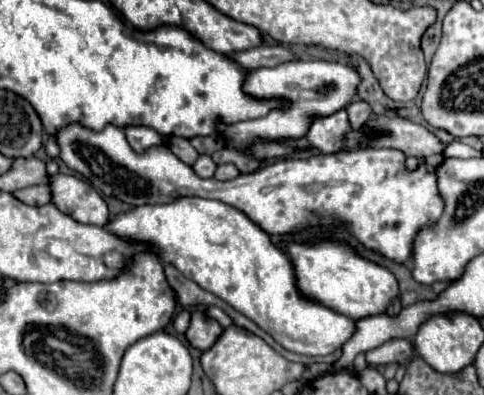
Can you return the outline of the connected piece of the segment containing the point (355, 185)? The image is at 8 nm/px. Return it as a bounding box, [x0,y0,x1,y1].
[56,125,444,263]

